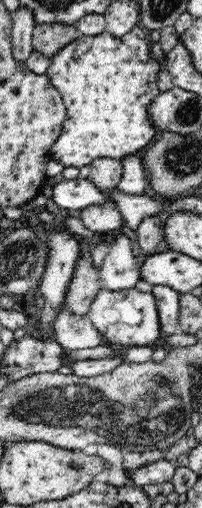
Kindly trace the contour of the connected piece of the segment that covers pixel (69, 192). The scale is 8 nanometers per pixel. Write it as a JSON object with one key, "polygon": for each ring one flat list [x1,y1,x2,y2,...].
{"polygon":[[89,178,63,179,51,185,53,203,65,210,106,204,106,197]]}

